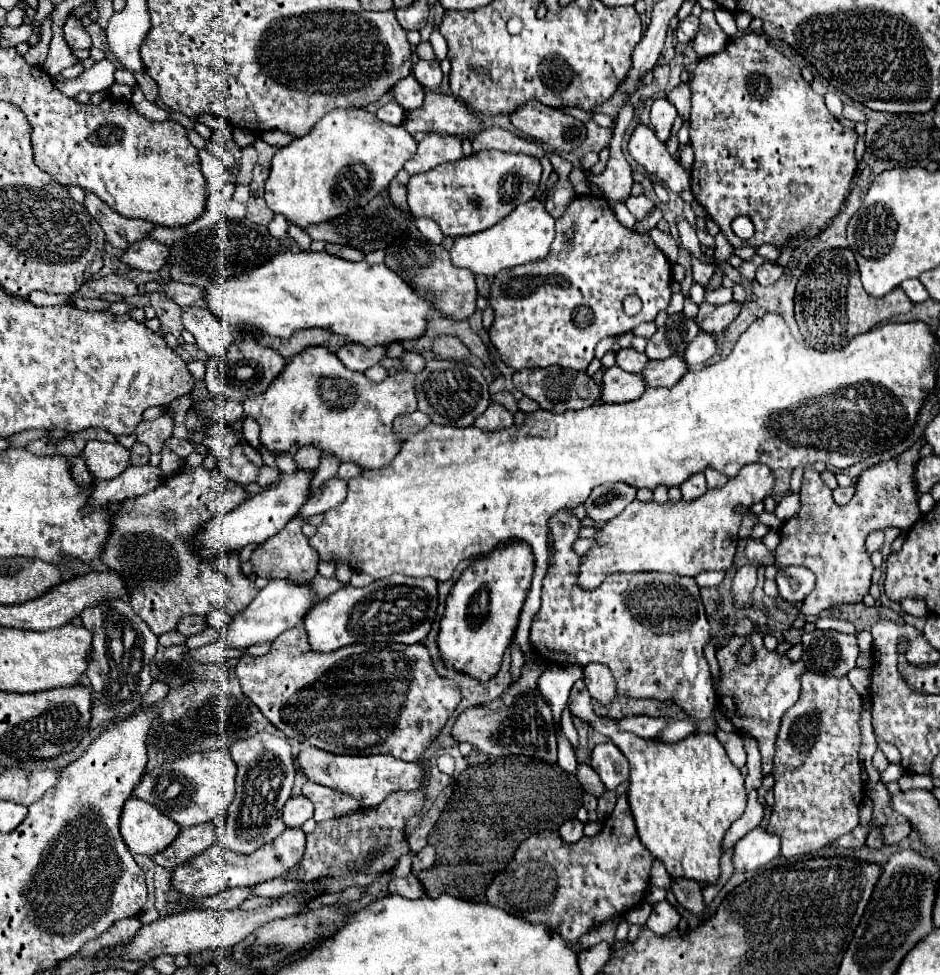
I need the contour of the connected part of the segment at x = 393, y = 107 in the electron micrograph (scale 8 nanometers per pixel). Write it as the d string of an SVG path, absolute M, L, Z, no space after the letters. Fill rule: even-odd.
M390 100L388 104L384 104L384 106L376 112L376 116L378 116L382 122L386 122L386 124L400 126L402 120L404 120L404 110L402 110L394 100Z

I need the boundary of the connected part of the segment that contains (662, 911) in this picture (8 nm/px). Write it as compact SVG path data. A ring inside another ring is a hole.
M662 900L662 902L654 904L646 926L652 932L658 932L662 936L662 934L668 934L670 930L674 930L678 926L678 920L680 920L678 910L674 906L670 906L666 900Z

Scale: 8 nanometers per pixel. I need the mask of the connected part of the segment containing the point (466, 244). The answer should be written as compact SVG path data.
M536 198L520 204L510 216L500 220L494 228L488 228L482 234L460 236L454 240L454 248L450 250L452 264L458 268L468 268L474 274L484 274L488 278L496 276L504 268L514 268L518 264L538 262L550 252L550 244L554 242L554 218L546 212L544 204Z

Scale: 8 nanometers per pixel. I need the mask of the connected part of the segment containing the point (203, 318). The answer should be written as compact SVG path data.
M196 304L184 306L182 322L208 356L224 356L234 342L230 328L222 324L208 308L200 308Z

